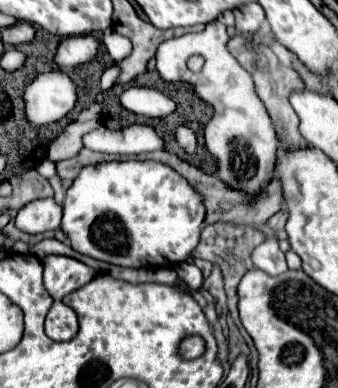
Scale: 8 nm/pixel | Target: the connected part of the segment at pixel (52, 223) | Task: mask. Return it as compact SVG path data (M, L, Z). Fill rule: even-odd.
M42 198L26 204L18 212L16 226L24 232L38 234L60 228L60 218L62 218L62 208L54 202L54 198Z

